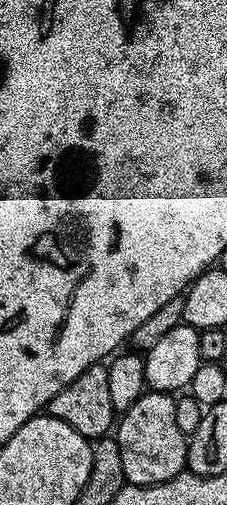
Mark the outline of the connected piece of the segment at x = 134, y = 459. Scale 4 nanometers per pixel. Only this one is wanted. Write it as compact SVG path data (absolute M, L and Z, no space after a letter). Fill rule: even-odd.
M146 390L120 416L115 427L119 445L119 457L123 457L123 473L126 484L135 487L150 487L166 483L186 470L189 458L187 436L175 425L176 398L163 391Z

